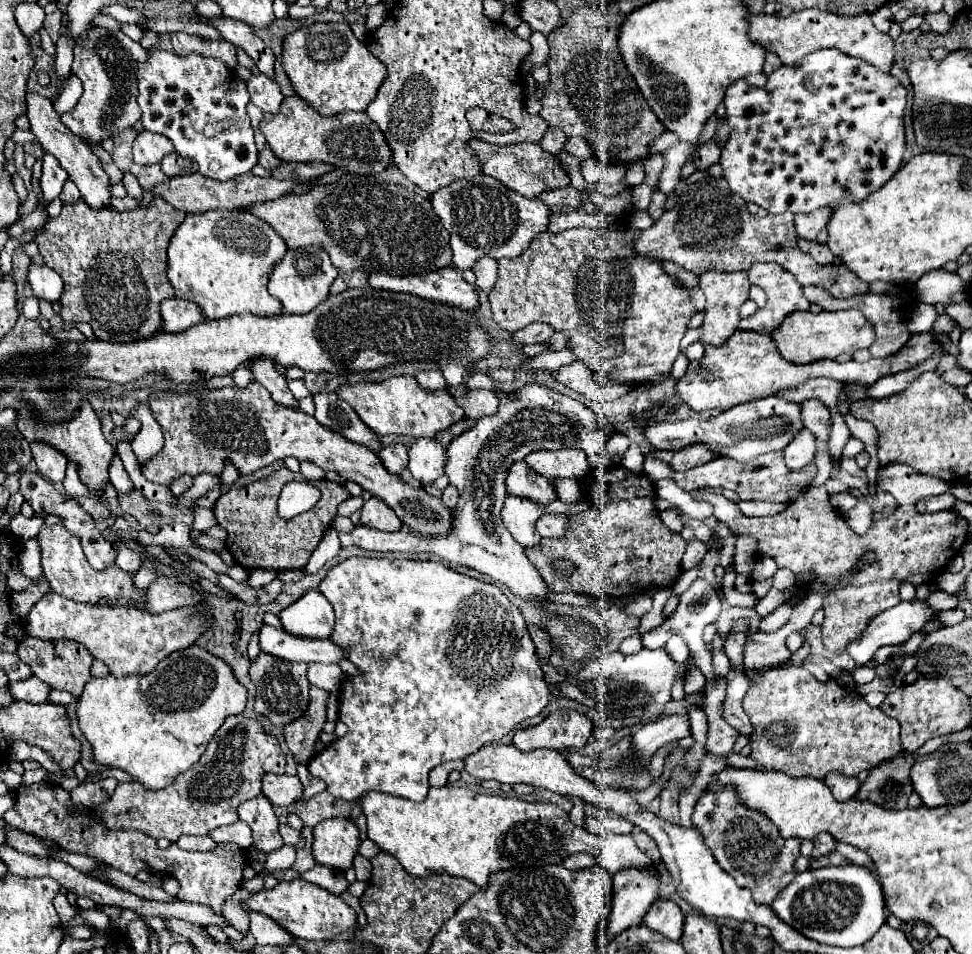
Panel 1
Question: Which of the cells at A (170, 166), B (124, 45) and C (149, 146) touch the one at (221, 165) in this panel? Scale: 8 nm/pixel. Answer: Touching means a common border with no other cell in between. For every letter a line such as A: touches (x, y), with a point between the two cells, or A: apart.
A: touches (188, 160)
B: touches (136, 86)
C: touches (163, 136)

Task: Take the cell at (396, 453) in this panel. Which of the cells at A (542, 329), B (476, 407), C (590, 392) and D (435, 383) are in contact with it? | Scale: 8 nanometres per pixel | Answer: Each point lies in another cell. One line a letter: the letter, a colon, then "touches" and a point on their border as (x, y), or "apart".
A: apart
B: apart
C: apart
D: apart

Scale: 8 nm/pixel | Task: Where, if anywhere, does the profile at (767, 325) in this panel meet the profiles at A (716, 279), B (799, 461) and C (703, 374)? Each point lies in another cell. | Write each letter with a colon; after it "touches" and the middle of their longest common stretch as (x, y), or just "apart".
A: touches (748, 278)
B: apart
C: touches (756, 331)

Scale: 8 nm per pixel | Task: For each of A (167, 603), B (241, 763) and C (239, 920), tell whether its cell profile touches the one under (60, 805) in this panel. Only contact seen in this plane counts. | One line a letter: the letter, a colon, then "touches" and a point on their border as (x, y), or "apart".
A: apart
B: touches (121, 829)
C: touches (225, 899)

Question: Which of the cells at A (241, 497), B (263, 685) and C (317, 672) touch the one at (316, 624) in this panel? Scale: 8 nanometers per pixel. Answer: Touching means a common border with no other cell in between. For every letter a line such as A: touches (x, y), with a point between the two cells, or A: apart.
A: apart
B: apart
C: apart

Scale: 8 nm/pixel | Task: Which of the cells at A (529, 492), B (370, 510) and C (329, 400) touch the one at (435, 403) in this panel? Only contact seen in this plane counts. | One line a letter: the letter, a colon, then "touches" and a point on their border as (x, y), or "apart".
A: apart
B: apart
C: touches (357, 414)

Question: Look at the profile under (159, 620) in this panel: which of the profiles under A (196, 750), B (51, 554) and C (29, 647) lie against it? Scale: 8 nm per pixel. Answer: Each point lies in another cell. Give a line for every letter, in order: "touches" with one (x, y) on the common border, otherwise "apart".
A: touches (154, 668)
B: touches (73, 600)
C: touches (64, 641)

